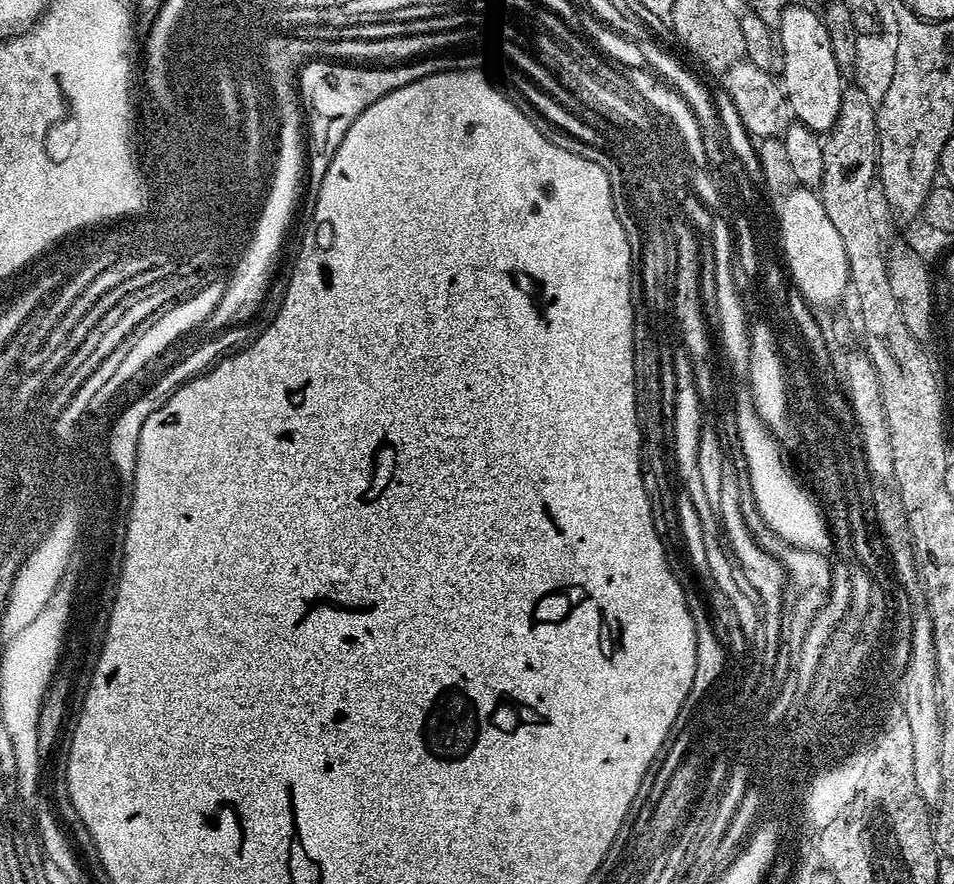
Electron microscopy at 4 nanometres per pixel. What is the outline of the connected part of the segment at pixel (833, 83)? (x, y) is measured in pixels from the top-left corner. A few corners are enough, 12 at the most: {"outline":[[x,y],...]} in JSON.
{"outline":[[819,11],[778,21],[791,115],[815,134],[839,114],[842,77]]}

